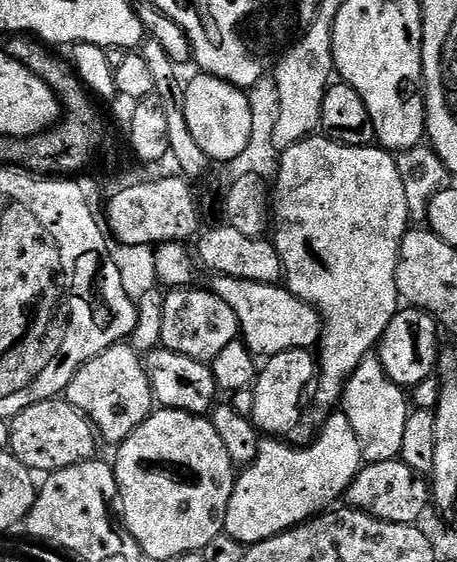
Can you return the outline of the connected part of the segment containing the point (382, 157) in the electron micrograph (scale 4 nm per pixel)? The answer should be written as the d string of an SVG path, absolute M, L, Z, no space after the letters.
M312 136L303 138L293 148L282 151L278 155L279 171L273 181L273 224L275 220L275 235L273 241L277 252L283 261L283 278L286 289L293 296L297 296L305 304L309 304L319 314L319 321L323 324L323 331L319 333L317 343L317 385L313 390L315 402L321 409L330 411L331 405L338 403L343 395L343 387L350 380L351 374L361 364L364 357L370 355L378 347L385 328L389 328L389 320L398 314L401 309L401 299L397 292L397 260L401 240L407 235L409 229L409 215L407 201L405 200L405 187L401 185L401 175L397 173L395 154L388 152L378 145L346 146L335 142L326 136Z

